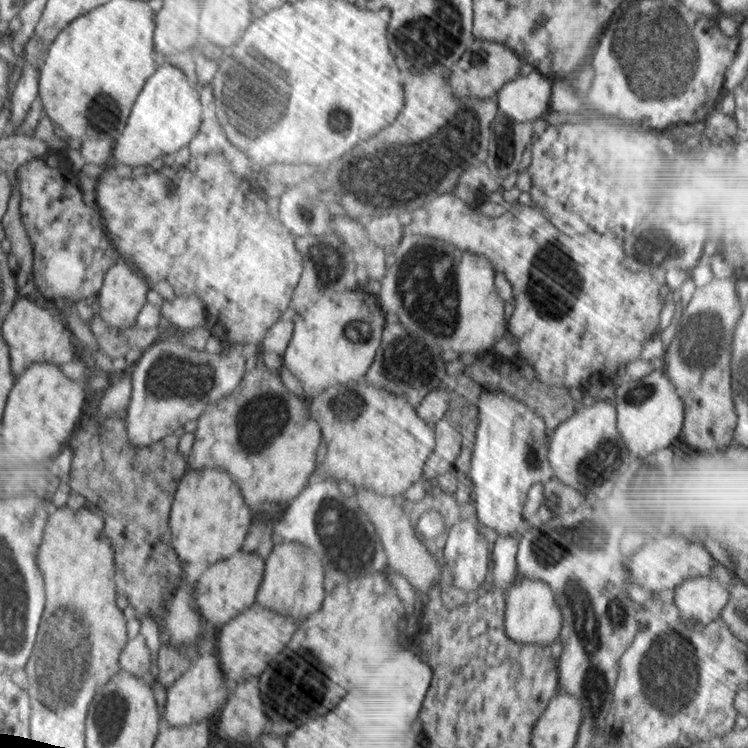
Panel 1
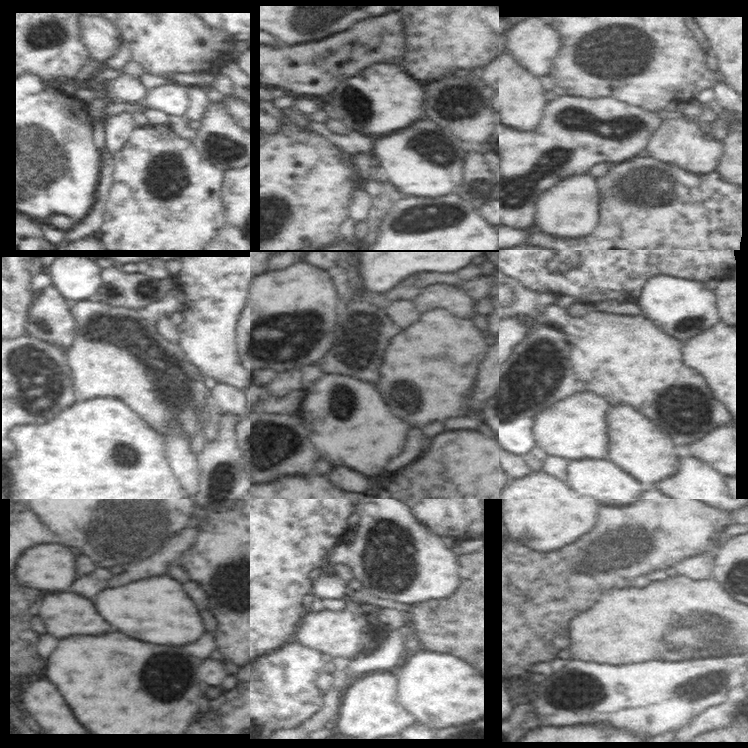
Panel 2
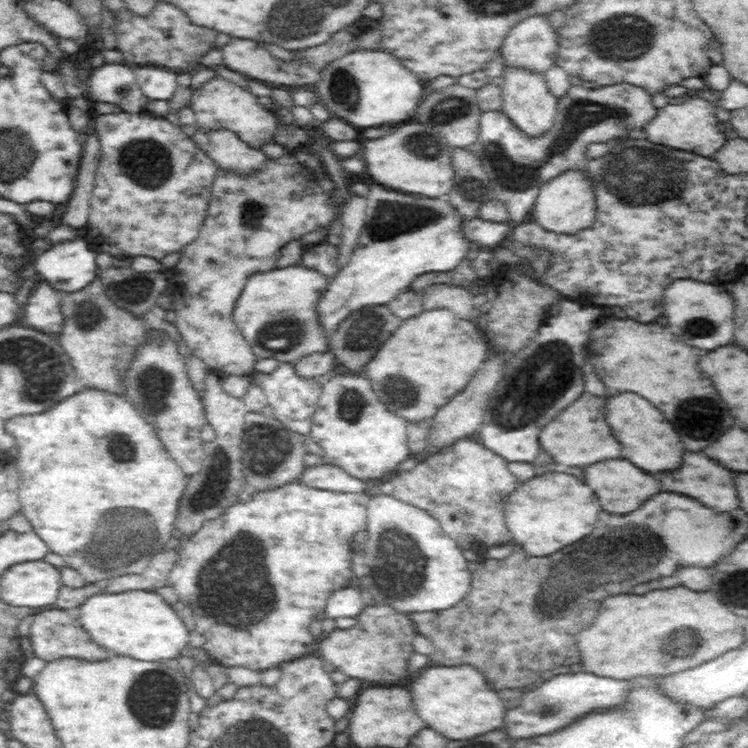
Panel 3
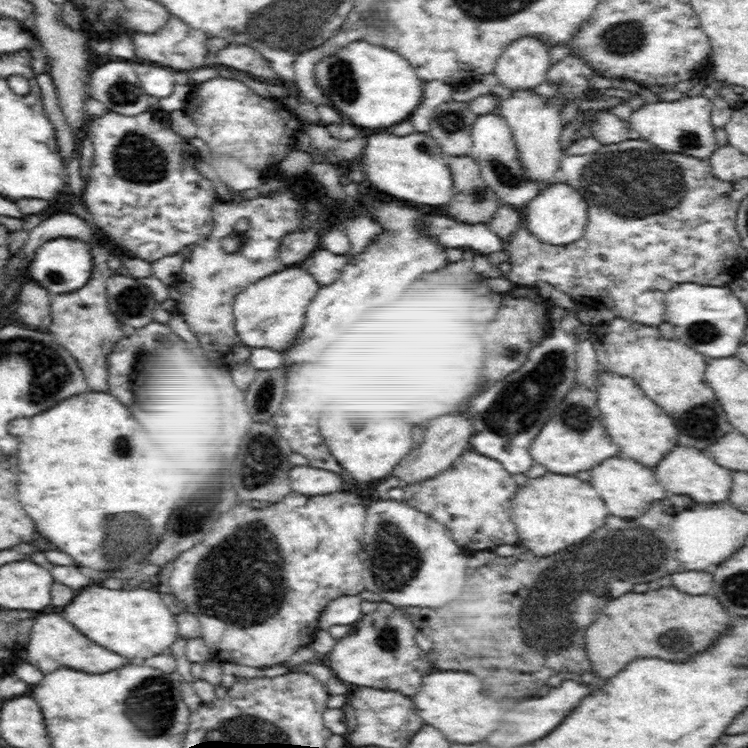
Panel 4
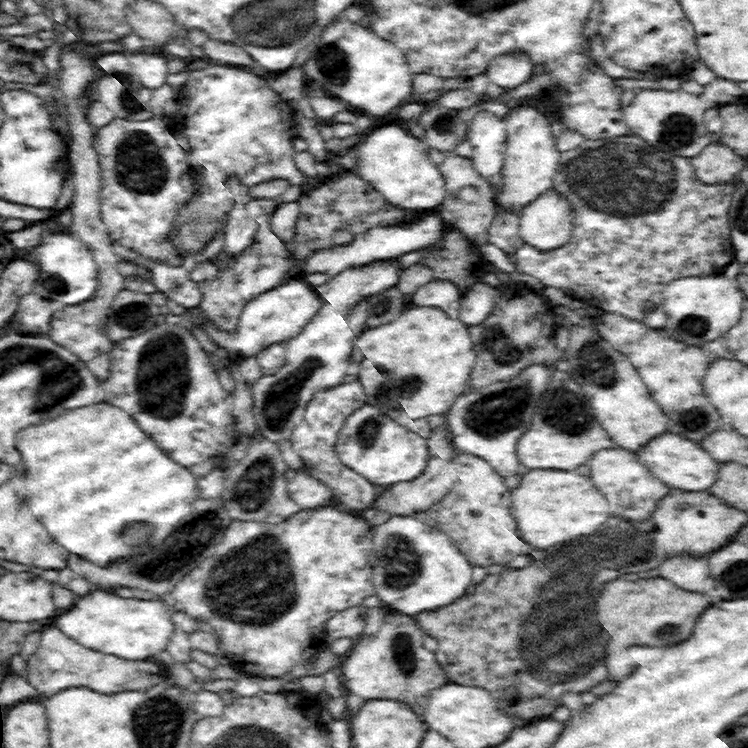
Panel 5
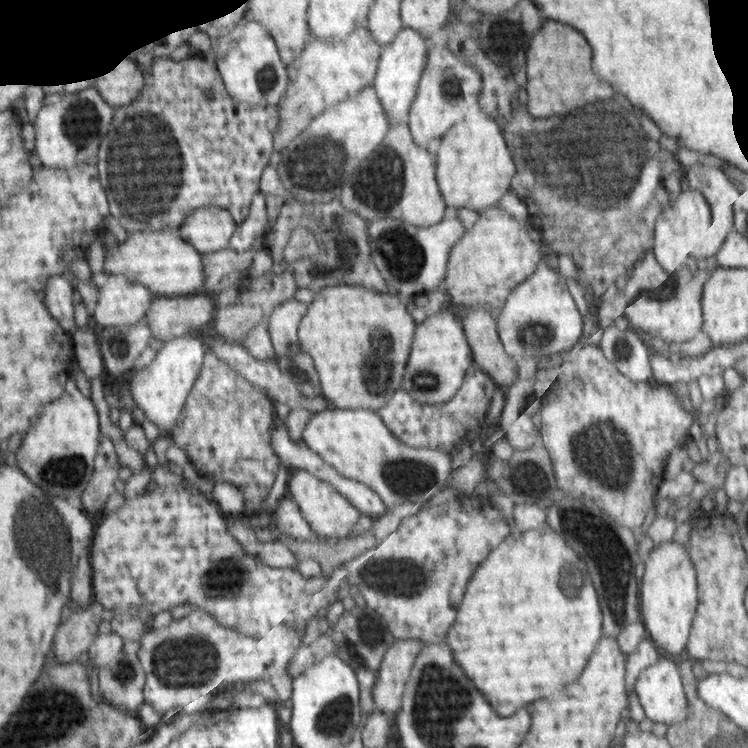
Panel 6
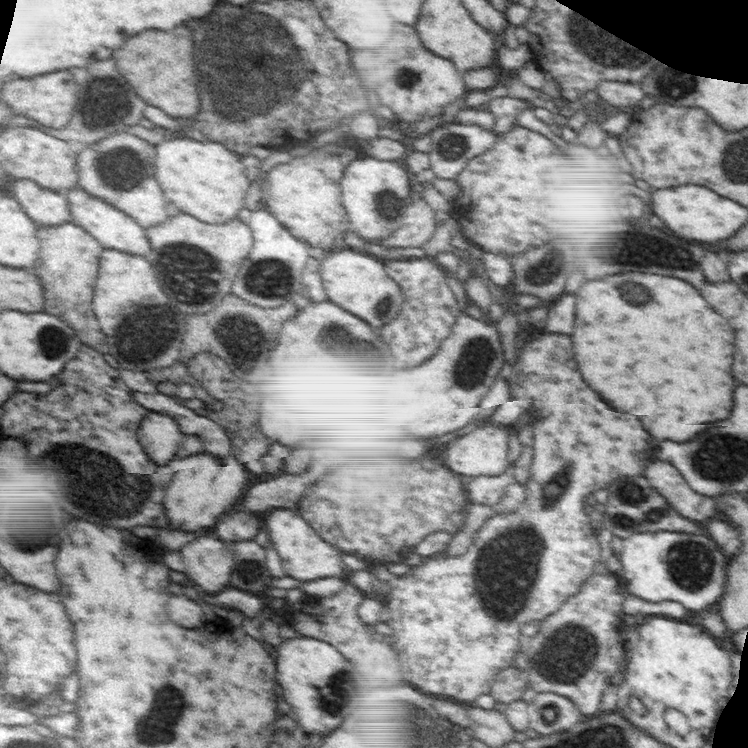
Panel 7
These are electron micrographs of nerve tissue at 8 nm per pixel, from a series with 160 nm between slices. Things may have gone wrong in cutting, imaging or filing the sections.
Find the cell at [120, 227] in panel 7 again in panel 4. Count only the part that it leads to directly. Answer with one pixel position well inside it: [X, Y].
[686, 472]

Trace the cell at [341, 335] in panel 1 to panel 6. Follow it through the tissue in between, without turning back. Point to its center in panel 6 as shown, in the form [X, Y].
[440, 352]

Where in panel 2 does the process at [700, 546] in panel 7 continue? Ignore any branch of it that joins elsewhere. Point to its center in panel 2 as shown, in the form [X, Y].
[76, 278]

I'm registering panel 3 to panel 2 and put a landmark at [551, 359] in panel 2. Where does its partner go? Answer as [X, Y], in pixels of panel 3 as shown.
[563, 359]

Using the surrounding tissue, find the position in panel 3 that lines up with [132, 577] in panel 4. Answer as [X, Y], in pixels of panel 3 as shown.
[132, 577]

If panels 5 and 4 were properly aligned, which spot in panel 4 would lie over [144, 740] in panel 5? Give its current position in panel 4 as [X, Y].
[137, 732]

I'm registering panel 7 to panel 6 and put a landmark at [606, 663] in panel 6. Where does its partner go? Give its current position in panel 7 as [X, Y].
[727, 295]

